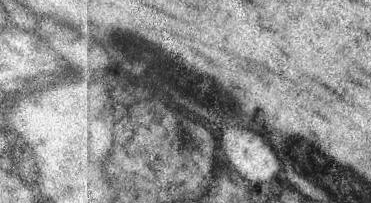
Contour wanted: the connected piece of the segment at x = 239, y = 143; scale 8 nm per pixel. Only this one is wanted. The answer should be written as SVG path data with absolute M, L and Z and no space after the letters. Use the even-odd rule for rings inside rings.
M230 128L222 136L220 151L230 168L252 184L271 182L282 172L282 160L270 140L250 128Z

